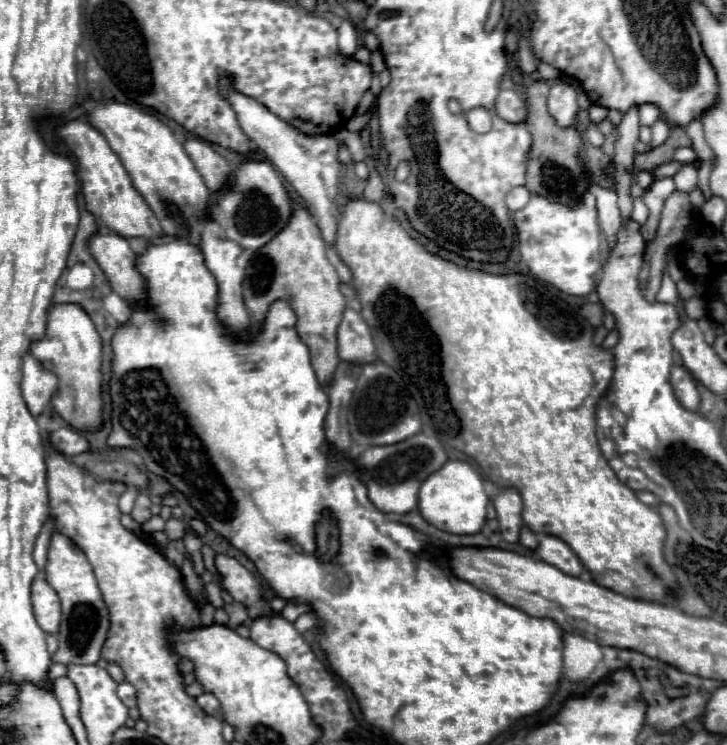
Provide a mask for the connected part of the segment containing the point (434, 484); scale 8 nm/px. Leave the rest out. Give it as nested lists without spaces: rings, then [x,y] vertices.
[[[447,460],[441,470],[431,474],[419,488],[419,510],[423,518],[439,530],[451,534],[477,534],[487,522],[489,498],[483,488],[481,474],[461,460]]]

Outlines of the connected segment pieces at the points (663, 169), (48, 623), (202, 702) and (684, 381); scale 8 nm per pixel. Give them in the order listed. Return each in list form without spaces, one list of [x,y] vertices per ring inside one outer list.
[[[673,160],[673,162],[669,162],[669,164],[663,164],[663,166],[659,166],[659,168],[655,168],[653,170],[653,178],[657,180],[657,178],[665,178],[665,176],[675,176],[679,170],[681,170],[681,162],[677,162],[677,160]]]
[[[35,578],[31,586],[31,600],[39,626],[45,632],[55,634],[61,624],[61,608],[59,608],[57,592],[43,578]]]
[[[201,694],[197,698],[197,704],[203,708],[203,712],[207,712],[209,716],[215,716],[215,718],[221,718],[221,710],[219,710],[219,702],[213,694]]]
[[[679,366],[671,368],[671,386],[675,390],[677,400],[687,410],[697,410],[699,406],[699,392],[695,390],[695,380],[689,370],[679,370]]]

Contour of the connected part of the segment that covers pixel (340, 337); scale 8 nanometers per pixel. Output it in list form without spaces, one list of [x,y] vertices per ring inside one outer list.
[[[349,308],[345,310],[337,330],[337,348],[339,348],[339,358],[347,362],[367,364],[377,360],[373,336],[367,322],[361,318],[361,314]]]

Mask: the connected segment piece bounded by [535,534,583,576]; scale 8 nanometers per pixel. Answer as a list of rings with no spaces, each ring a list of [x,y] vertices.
[[[545,536],[535,552],[537,558],[541,558],[543,562],[559,568],[561,572],[569,574],[569,576],[579,576],[583,570],[581,560],[577,558],[577,554],[569,548],[569,544],[565,544],[561,538],[557,536]]]

